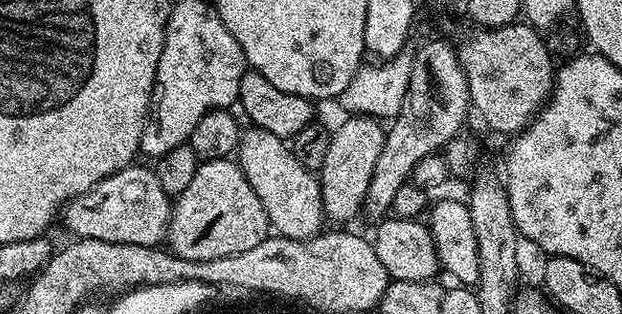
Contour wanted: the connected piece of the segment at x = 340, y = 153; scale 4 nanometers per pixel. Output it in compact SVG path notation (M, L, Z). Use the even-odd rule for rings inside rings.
M347 116L347 121L330 134L328 155L320 170L322 186L322 215L327 222L335 221L342 227L345 221L363 212L366 203L368 183L372 183L372 173L376 171L376 161L386 142L384 125L379 118L366 116ZM383 126L383 129L382 129Z

